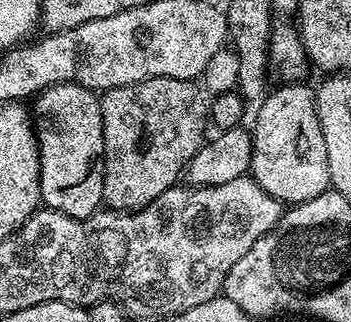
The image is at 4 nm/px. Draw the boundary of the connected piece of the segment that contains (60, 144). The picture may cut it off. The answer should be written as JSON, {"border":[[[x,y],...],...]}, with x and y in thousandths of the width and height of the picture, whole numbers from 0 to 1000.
{"border":[[[205,252],[145,264],[97,304],[94,385],[111,432],[120,634],[217,680],[265,668],[296,634],[299,419],[285,292]]]}

